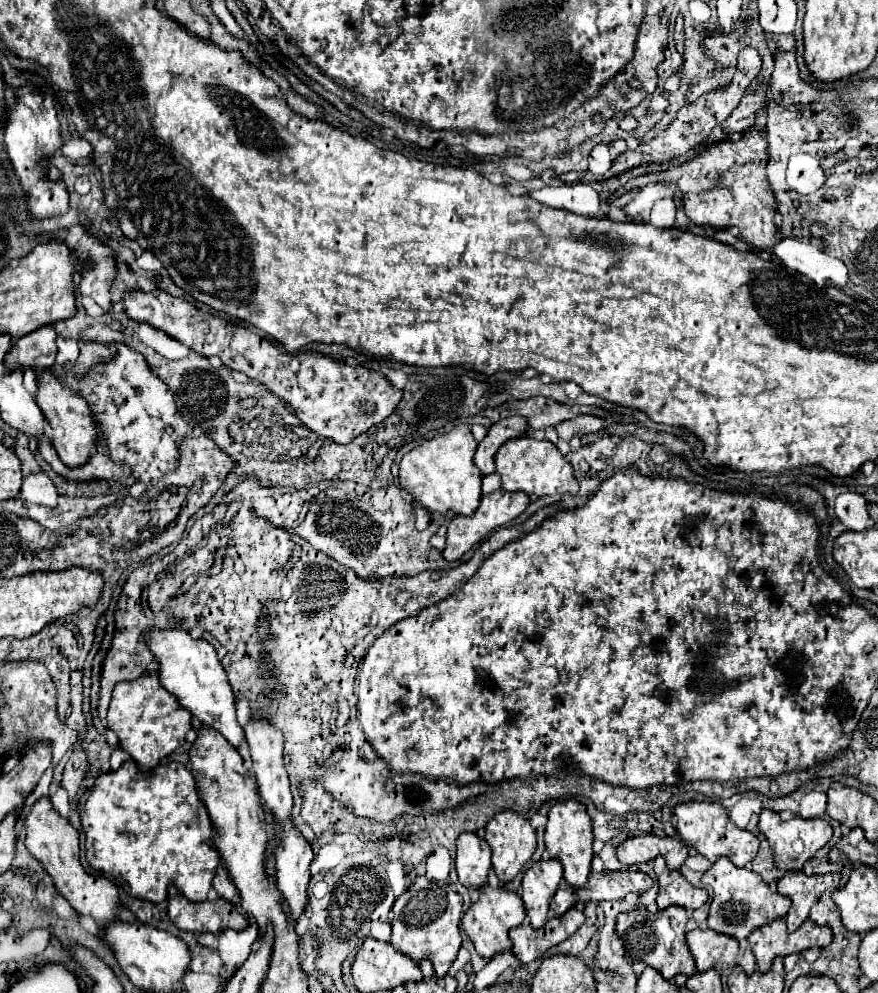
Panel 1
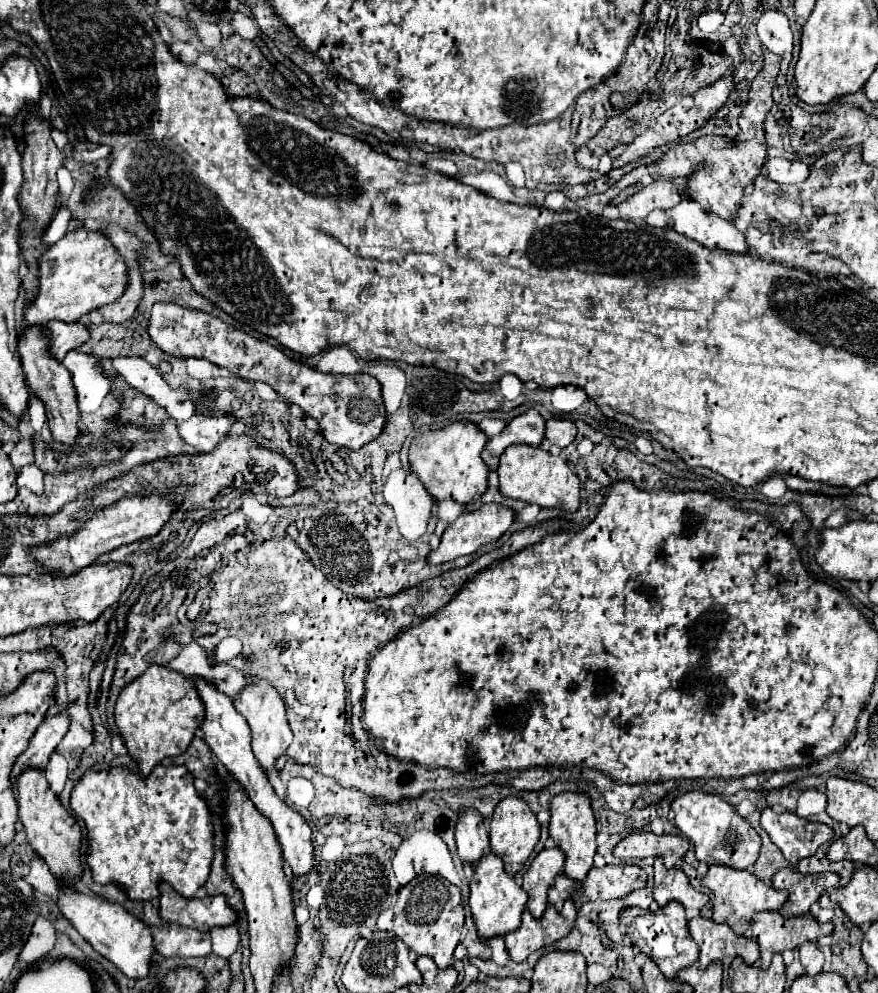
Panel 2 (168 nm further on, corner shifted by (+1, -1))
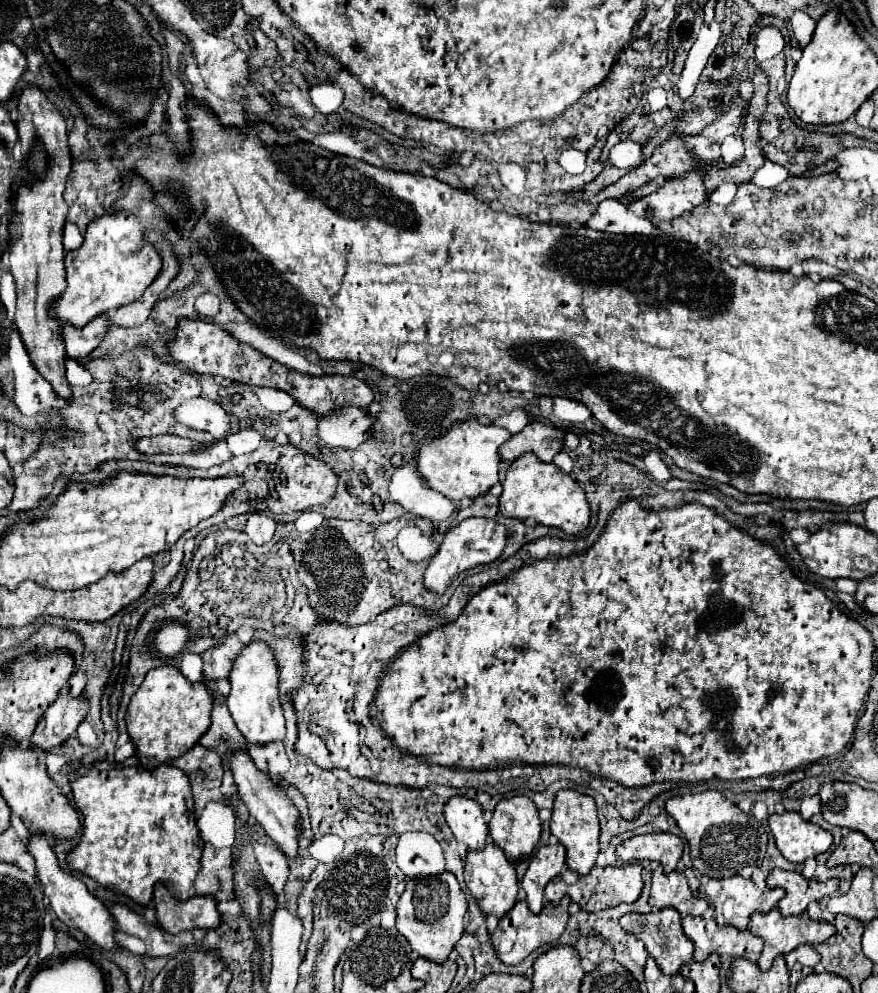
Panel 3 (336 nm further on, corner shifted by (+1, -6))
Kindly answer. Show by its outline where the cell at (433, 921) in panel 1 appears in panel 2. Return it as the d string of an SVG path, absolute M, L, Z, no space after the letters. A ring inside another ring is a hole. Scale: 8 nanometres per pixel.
M418 875L408 885L404 885L398 893L398 901L394 903L394 933L406 941L406 945L416 955L430 955L440 969L446 969L452 963L452 953L460 941L464 927L464 907L460 901L460 889L438 875Z

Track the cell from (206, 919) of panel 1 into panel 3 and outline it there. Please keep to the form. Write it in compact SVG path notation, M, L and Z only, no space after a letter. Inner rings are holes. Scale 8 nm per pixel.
M164 884L154 886L154 904L156 904L156 920L158 924L170 932L192 932L196 928L218 928L222 916L216 908L216 900L210 896L194 896L186 902L174 900Z

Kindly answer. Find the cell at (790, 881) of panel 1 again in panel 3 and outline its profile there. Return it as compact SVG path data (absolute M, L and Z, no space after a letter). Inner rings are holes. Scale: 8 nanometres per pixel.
M774 868L766 878L766 884L786 890L786 896L780 900L778 908L782 916L790 916L790 914L802 914L810 902L824 895L830 895L832 886L835 892L839 887L839 880L834 878L827 882L808 881L798 872L786 872Z

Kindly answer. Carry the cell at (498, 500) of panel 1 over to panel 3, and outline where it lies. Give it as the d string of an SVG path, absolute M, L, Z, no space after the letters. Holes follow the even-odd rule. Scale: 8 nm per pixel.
M466 518L462 520L458 526L450 528L438 548L438 552L434 554L434 558L430 560L426 572L424 572L424 586L432 592L436 592L438 596L442 596L442 592L446 590L446 586L450 584L450 578L454 574L460 574L468 568L474 568L478 564L486 564L492 562L496 558L500 558L504 546L506 546L506 526L492 520L492 518Z

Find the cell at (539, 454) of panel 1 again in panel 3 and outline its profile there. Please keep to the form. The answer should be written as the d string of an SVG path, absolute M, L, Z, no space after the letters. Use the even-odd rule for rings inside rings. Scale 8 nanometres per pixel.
M522 454L522 458L516 458L508 466L502 488L504 490L500 494L500 512L504 516L520 520L534 518L538 524L562 528L566 530L566 534L578 534L590 522L588 500L580 484L552 462L542 462L534 458L534 454Z

